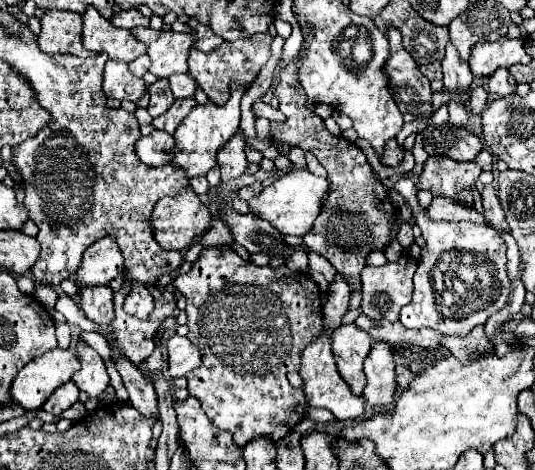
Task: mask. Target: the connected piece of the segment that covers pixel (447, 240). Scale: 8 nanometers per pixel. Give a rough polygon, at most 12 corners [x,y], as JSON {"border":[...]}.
{"border":[[431,220],[401,308],[407,326],[465,336],[505,308],[507,246],[489,226]]}

